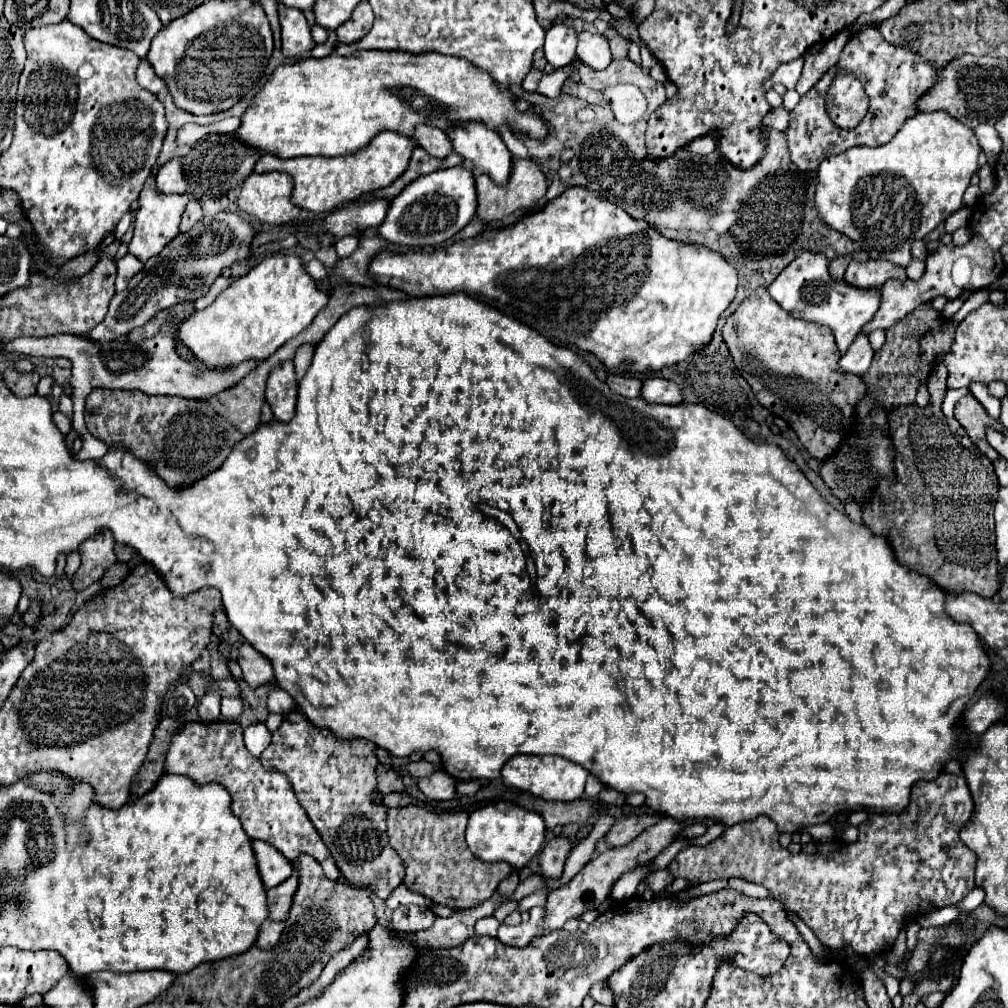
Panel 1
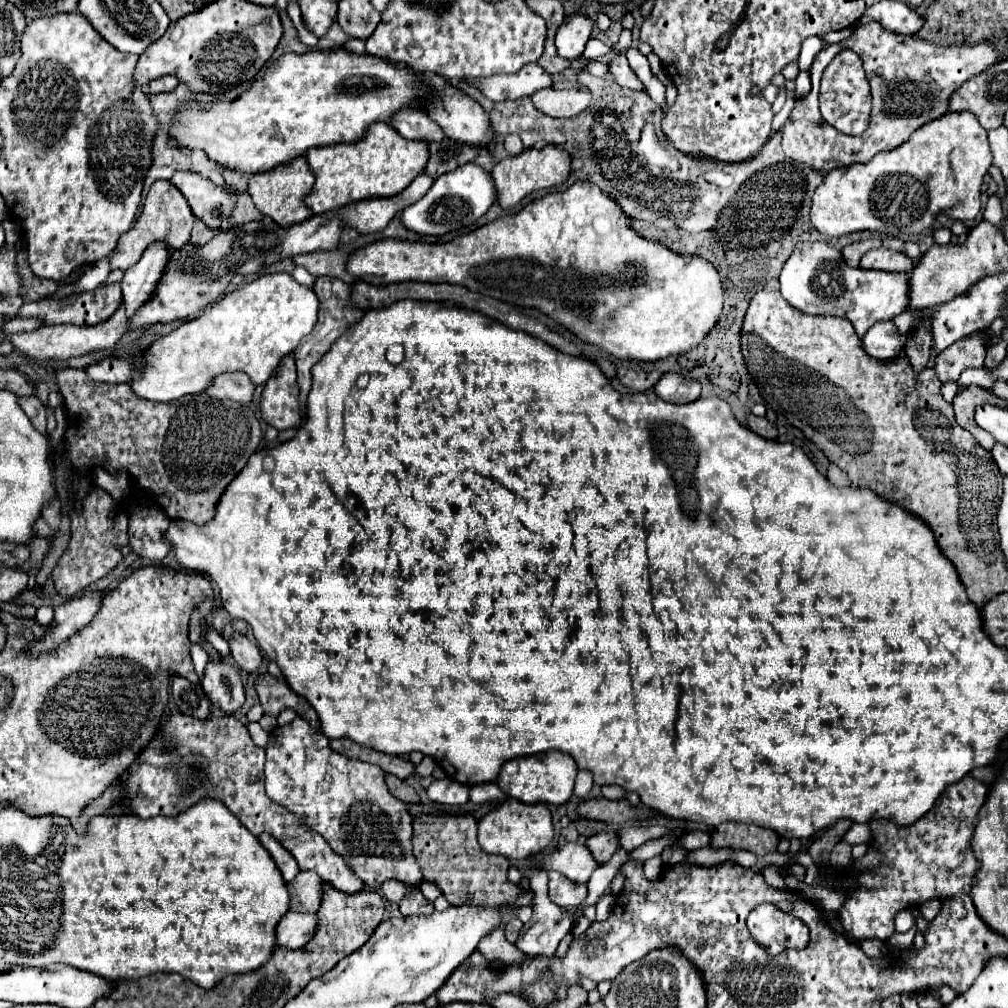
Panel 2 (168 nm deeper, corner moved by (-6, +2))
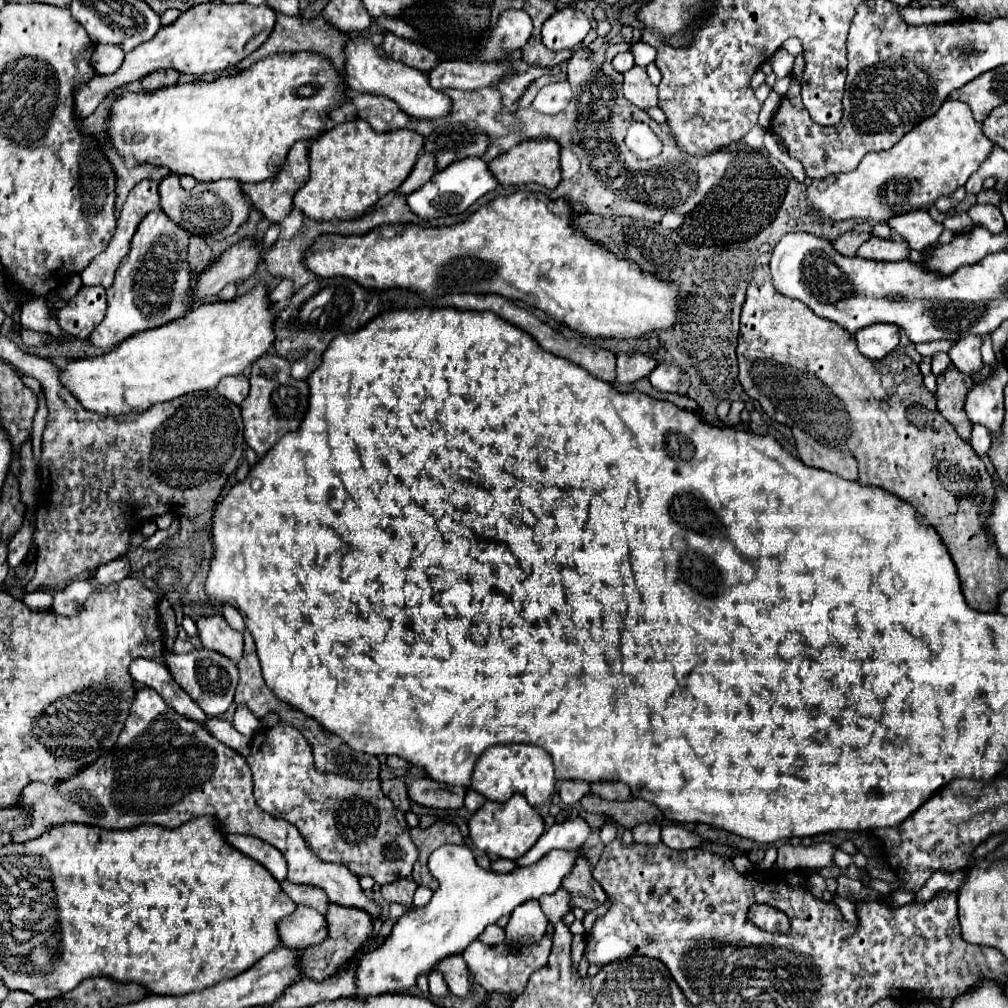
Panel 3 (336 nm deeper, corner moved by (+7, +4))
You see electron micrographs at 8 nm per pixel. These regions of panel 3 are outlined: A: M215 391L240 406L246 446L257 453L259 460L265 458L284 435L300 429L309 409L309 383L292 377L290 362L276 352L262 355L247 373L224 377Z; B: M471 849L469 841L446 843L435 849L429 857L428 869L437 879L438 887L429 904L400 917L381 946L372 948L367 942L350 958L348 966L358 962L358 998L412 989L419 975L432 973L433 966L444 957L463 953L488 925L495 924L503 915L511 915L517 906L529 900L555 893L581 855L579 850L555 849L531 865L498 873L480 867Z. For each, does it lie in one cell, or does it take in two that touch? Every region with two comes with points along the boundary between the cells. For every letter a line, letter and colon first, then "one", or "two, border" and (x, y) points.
A: two, border (247, 373), (249, 389), (240, 405)
B: one

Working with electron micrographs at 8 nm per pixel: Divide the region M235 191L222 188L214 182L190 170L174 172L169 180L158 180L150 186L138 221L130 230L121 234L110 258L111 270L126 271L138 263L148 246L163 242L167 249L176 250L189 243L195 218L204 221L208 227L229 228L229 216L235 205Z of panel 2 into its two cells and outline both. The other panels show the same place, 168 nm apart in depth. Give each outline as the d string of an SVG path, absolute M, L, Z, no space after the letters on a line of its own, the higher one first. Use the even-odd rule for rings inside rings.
M190 170L176 171L169 180L186 197L195 218L215 230L229 228L228 219L236 200L234 190L215 185Z
M158 180L150 186L146 199L142 201L143 208L138 221L133 224L130 230L121 234L110 258L111 270L120 269L126 271L138 263L142 254L148 246L154 243L163 242L167 244L167 249L176 250L184 247L189 243L193 225L195 223L195 215L186 197L182 195L170 180Z

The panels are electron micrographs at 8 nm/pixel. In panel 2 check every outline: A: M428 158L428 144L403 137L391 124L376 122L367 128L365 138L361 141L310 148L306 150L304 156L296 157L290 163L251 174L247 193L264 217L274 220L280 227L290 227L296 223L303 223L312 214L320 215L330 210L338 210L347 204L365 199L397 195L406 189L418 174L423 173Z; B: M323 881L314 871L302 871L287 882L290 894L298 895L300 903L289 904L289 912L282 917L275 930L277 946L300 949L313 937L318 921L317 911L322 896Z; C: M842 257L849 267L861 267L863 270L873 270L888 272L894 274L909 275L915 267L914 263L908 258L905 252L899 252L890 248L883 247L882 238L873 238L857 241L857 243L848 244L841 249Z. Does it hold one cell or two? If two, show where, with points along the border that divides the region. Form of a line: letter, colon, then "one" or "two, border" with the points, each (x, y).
A: two, border (302, 156), (305, 158), (314, 177), (313, 184), (305, 195), (303, 203), (313, 213)
B: two, border (289, 910), (303, 913), (316, 914)
C: two, border (882, 246), (868, 250), (860, 258), (859, 265)

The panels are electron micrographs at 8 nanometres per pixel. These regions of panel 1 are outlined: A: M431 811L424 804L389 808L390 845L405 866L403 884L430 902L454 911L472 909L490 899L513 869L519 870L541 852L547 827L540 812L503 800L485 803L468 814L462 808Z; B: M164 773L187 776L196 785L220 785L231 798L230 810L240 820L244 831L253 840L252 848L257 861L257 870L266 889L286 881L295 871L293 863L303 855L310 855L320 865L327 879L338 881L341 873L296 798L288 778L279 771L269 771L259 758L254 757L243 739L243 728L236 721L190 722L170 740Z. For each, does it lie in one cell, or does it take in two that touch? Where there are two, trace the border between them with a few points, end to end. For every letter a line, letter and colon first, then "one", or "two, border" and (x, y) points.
A: two, border (469, 814), (464, 831), (465, 842), (469, 849), (482, 860), (505, 861), (513, 868)
B: two, border (253, 840), (255, 838), (265, 840), (292, 864)

